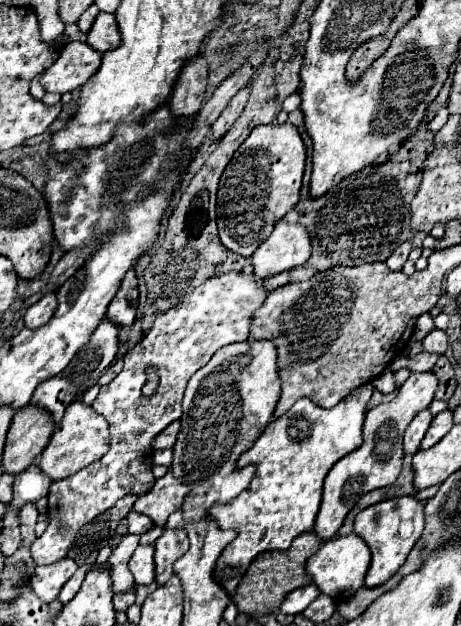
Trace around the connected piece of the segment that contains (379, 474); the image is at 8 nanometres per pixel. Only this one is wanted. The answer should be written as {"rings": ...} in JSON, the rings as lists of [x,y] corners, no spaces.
{"rings":[[[412,372],[410,378],[404,382],[404,386],[398,390],[398,394],[390,402],[378,404],[366,414],[364,430],[362,430],[364,444],[352,454],[344,456],[340,462],[336,462],[324,480],[322,506],[314,522],[314,532],[316,536],[320,536],[322,542],[336,536],[336,532],[344,524],[346,514],[354,508],[356,500],[360,500],[370,490],[384,488],[396,482],[402,470],[402,458],[404,458],[402,434],[406,426],[412,422],[412,418],[416,416],[416,412],[430,406],[430,402],[434,400],[436,388],[438,388],[438,378],[432,372],[422,372],[422,374]]]}

